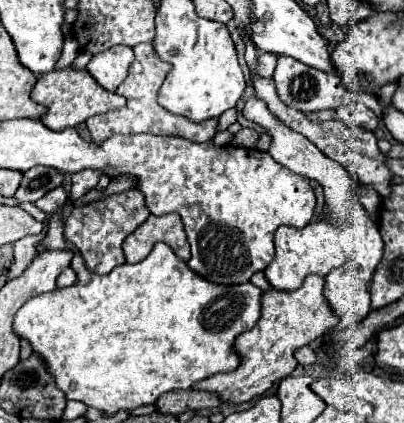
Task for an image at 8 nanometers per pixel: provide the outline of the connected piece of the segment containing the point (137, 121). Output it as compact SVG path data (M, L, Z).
M138 44L138 46L134 46L134 54L136 54L136 58L130 64L128 78L118 86L118 94L126 96L126 108L88 118L86 126L90 130L92 142L100 146L104 140L108 140L114 134L142 134L142 132L164 134L164 136L182 136L182 138L188 138L194 142L212 140L218 132L218 118L210 118L204 122L192 122L184 116L168 112L166 108L162 108L158 104L158 88L162 86L166 74L170 72L170 64L166 64L158 58L154 44Z

